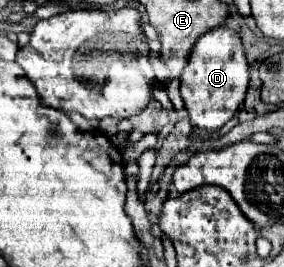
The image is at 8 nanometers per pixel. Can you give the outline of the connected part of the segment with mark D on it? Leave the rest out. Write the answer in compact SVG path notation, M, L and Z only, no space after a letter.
M222 25L204 33L196 41L180 77L180 93L184 99L184 107L190 113L192 127L206 133L220 131L222 125L230 121L244 103L250 79L248 71L250 65L242 49L240 35L236 31Z

